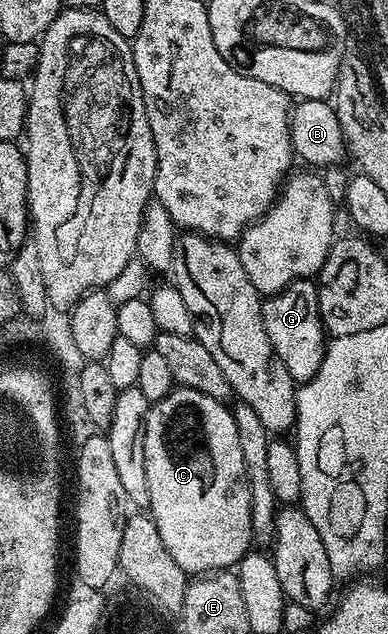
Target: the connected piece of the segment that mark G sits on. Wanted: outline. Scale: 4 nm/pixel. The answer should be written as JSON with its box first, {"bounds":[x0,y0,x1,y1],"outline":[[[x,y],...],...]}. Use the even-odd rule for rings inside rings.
{"bounds":[262,279,328,383],"outline":[[[310,279],[294,281],[287,289],[269,294],[262,303],[262,318],[264,331],[268,331],[268,339],[276,355],[280,355],[280,363],[288,367],[288,375],[292,375],[295,383],[311,381],[316,371],[320,371],[320,363],[324,363],[328,344],[328,334],[318,310],[317,284]]]}

